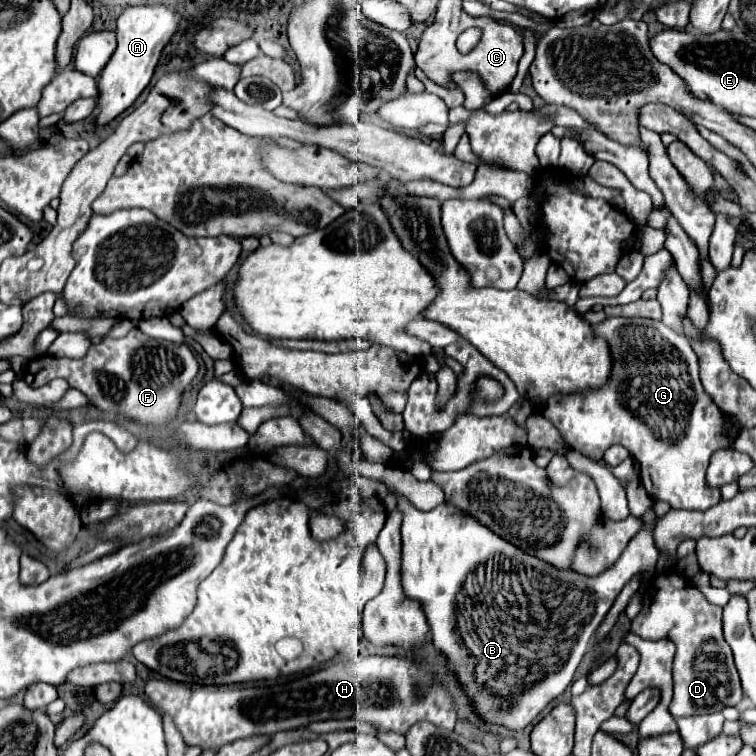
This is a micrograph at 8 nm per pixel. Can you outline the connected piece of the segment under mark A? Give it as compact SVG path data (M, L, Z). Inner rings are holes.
M133 6L119 16L117 30L115 30L117 50L97 78L97 88L99 88L99 98L97 98L99 114L95 116L97 126L105 126L111 120L115 120L147 88L147 84L151 82L153 70L159 62L163 46L171 40L171 36L177 30L179 18L181 16L167 6Z

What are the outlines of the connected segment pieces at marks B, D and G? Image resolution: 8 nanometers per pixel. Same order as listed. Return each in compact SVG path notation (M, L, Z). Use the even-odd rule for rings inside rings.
M397 496L397 506L403 510L403 526L401 526L401 534L403 534L403 552L401 552L401 582L403 582L403 592L407 598L417 600L425 612L425 618L429 622L431 628L431 638L433 638L433 646L437 652L441 652L441 656L447 660L449 672L457 678L457 682L461 684L465 696L469 698L471 706L475 708L475 714L485 722L485 724L493 724L493 726L503 726L507 730L519 732L523 728L527 728L537 716L539 712L543 712L549 702L553 702L557 696L561 696L565 692L565 688L571 684L573 674L581 662L581 658L587 652L589 640L595 634L595 630L599 628L601 620L605 618L605 614L609 612L609 608L613 606L615 598L619 596L619 592L623 590L623 586L639 576L641 582L649 580L655 572L657 566L657 558L659 552L655 552L655 544L651 544L651 530L643 530L639 532L627 546L627 550L621 554L621 560L611 568L605 570L599 578L587 578L583 574L575 574L573 570L555 570L553 566L547 566L545 562L539 562L539 558L523 554L523 550L519 550L517 546L511 546L509 542L503 542L503 538L499 538L497 534L491 534L491 530L487 530L483 524L475 522L475 518L459 514L459 510L455 510L455 506L449 504L441 504L431 512L421 512L417 510L413 504L409 504L403 496ZM475 572L475 580L469 580L469 576Z
M677 572L651 580L643 590L643 608L631 622L631 632L645 640L667 638L675 644L675 694L669 706L675 718L721 712L727 706L737 706L743 698L733 654L723 638L721 612L719 606L707 602L707 598Z
M605 318L603 322L599 322L599 324L593 326L593 334L605 338L607 344L609 344L609 352L611 352L611 360L613 360L609 380L607 380L601 388L595 388L595 390L583 390L583 392L575 392L575 394L553 394L543 406L539 406L539 412L559 430L561 438L563 438L573 450L585 454L585 456L591 458L591 460L601 460L601 458L603 458L603 452L605 452L609 446L613 446L613 444L625 446L625 448L631 452L631 456L641 464L639 478L645 482L645 488L647 488L647 492L649 492L649 496L651 496L653 500L663 500L663 502L667 502L673 510L707 510L707 508L719 504L719 502L721 502L721 490L707 486L705 472L707 472L707 466L709 466L711 456L713 456L717 450L731 448L731 446L733 446L733 438L729 436L729 432L727 432L727 428L725 428L723 412L715 406L715 402L711 402L711 398L707 396L707 392L705 392L703 386L701 386L701 380L699 380L699 362L697 362L697 356L695 356L691 344L689 344L689 340L687 340L685 336L677 334L675 330L671 330L669 326L665 326L661 320L647 320L647 318Z

